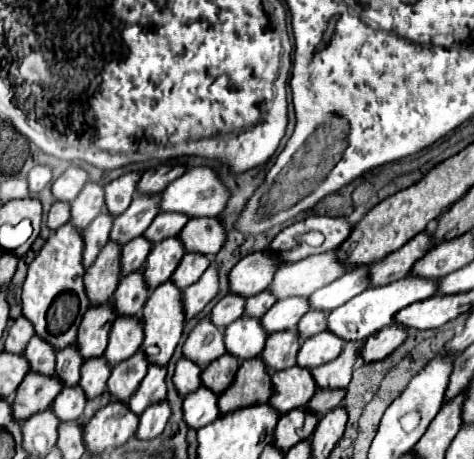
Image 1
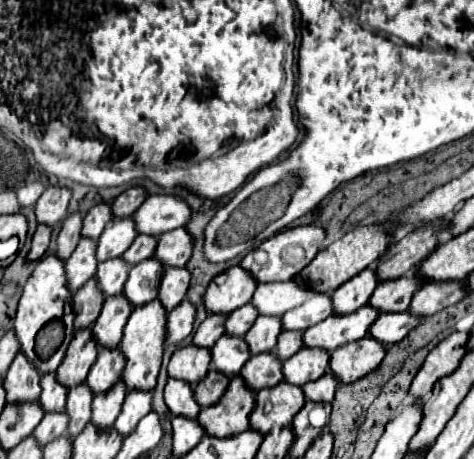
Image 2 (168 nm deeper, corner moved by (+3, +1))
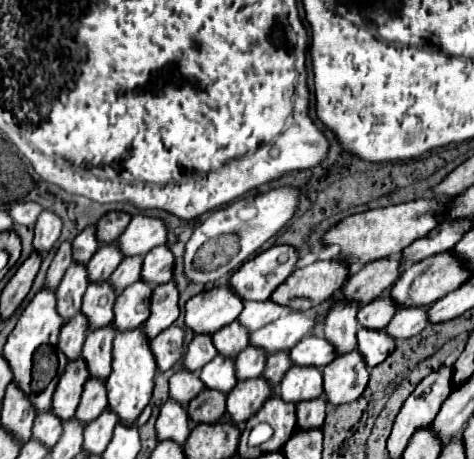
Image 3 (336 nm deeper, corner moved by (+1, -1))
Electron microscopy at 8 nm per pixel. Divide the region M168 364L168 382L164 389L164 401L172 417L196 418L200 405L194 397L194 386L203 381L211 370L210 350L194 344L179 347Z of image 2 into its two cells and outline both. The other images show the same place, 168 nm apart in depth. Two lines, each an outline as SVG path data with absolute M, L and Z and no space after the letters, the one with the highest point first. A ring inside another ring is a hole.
M194 344L176 349L169 362L168 377L184 381L192 388L203 381L212 368L210 350L195 347Z
M169 378L164 389L164 401L172 417L196 418L200 405L194 397L192 386L181 380Z

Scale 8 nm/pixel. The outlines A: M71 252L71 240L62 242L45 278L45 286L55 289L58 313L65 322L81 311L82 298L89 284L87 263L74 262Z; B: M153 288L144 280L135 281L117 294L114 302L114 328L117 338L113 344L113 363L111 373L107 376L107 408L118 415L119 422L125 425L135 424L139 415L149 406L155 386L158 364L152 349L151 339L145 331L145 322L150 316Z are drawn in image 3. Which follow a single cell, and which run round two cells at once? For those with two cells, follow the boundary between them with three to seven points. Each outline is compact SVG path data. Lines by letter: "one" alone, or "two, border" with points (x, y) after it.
A: two, border (73, 261), (61, 276), (55, 289)
B: two, border (144, 324), (142, 323), (133, 328), (117, 332)

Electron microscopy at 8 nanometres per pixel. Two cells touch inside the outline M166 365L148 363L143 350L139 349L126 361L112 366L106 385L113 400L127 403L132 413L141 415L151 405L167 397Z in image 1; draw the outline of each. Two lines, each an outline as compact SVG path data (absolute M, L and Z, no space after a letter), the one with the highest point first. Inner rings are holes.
M139 349L126 361L118 362L118 365L112 366L110 378L108 378L106 385L109 396L113 400L128 403L147 374L148 365L143 350Z
M148 365L148 372L142 379L141 385L128 400L127 406L132 413L141 415L151 405L166 399L168 389L165 383L167 374L165 367L166 365Z

